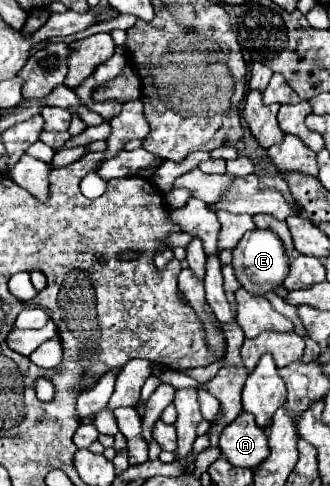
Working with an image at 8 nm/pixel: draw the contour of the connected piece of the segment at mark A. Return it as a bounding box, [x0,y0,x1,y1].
[218,412,268,468]

